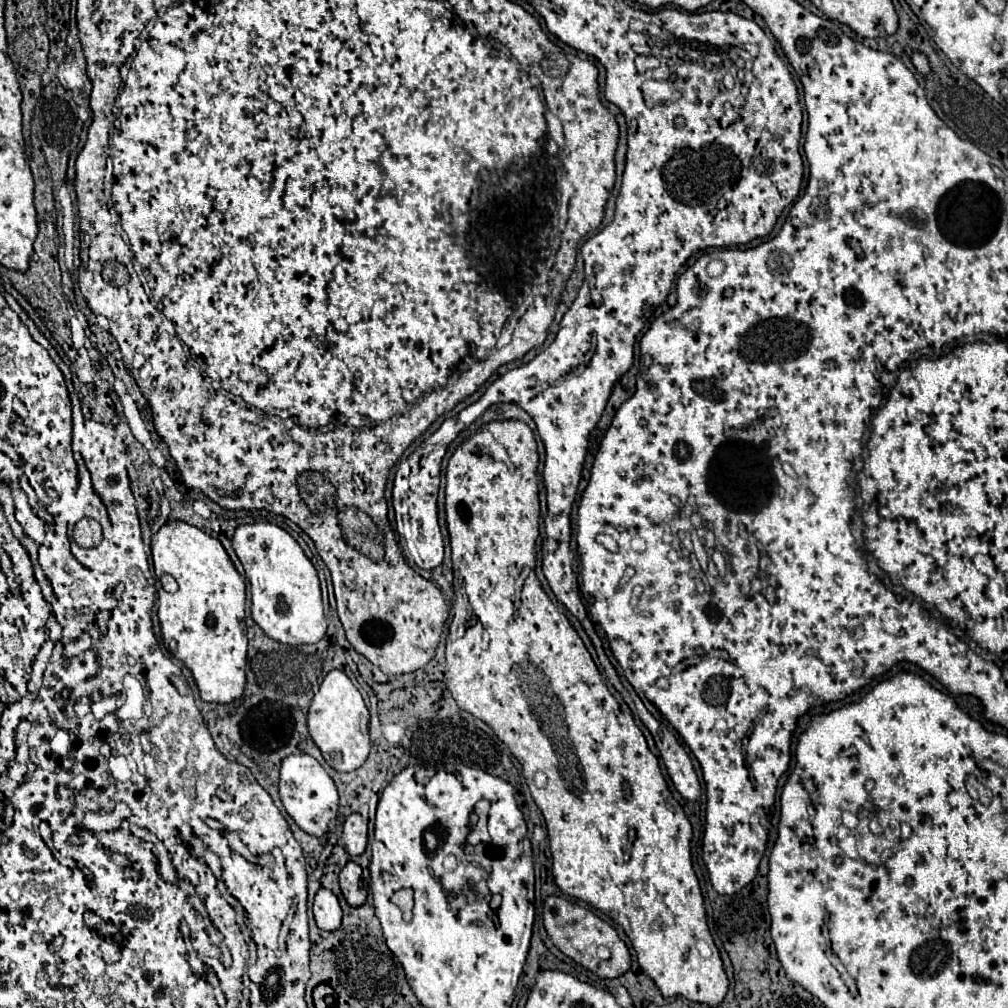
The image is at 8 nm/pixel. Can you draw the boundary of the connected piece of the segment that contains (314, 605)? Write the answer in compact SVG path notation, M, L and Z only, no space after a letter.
M247 524L247 526L239 526L233 534L233 548L245 568L245 576L251 582L251 596L253 596L253 604L251 604L251 616L255 620L255 624L273 640L281 642L281 644L289 644L289 646L299 646L299 644L315 644L325 636L327 630L327 620L325 620L325 612L323 612L323 604L321 604L321 588L319 588L319 578L317 572L311 564L311 560L303 554L301 546L297 544L297 540L287 534L285 530L281 530L275 524Z

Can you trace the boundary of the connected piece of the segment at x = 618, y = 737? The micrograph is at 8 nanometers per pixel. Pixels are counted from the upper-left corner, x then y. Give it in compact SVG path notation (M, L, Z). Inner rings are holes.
M493 420L491 422L491 434L495 440L503 442L503 446L509 452L511 468L505 462L495 462L491 456L475 454L475 452L461 452L457 450L445 472L445 512L447 512L447 528L451 536L451 560L453 560L453 590L455 590L455 606L453 606L453 622L449 626L449 636L447 636L447 674L445 674L445 684L453 696L453 700L459 704L461 710L473 714L475 718L481 718L485 724L493 728L493 732L499 736L499 740L513 752L513 756L521 762L523 766L523 776L527 780L527 786L531 790L531 796L539 810L545 816L547 832L549 832L549 846L551 846L551 856L553 856L553 874L557 886L573 896L579 898L597 910L605 912L611 916L619 926L623 926L625 934L629 936L641 970L657 984L661 990L663 998L673 998L681 996L691 1002L707 1004L707 1006L719 1006L729 992L729 978L725 974L719 950L713 942L713 936L707 928L707 914L705 914L705 904L703 904L703 894L697 882L697 876L693 872L693 862L691 862L691 824L679 806L679 802L671 796L669 786L661 774L659 762L655 754L649 750L643 732L639 726L633 722L631 714L623 714L619 702L615 696L609 692L607 684L603 682L591 654L587 652L583 640L579 634L573 630L569 624L567 616L563 610L557 610L557 606L549 600L549 596L543 592L539 580L535 578L535 547L539 536L539 475L537 472L537 442L533 438L533 432L529 426L521 420ZM703 940L711 948L711 956L701 956L697 950L697 942Z

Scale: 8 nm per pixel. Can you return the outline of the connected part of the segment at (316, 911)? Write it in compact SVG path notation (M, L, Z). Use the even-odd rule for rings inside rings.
M321 888L317 894L315 894L315 900L313 900L313 916L315 916L315 922L319 926L319 930L337 930L341 926L341 906L337 902L337 896L327 890L327 888Z

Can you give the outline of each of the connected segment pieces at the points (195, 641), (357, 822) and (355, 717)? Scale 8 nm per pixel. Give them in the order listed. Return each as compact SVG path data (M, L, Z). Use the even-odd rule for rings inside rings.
M167 522L161 526L161 530L153 536L151 542L151 554L153 554L153 566L157 576L158 618L163 632L163 644L169 646L171 640L177 642L177 650L173 652L175 658L179 658L193 674L193 680L199 688L199 696L205 702L215 704L229 704L233 700L239 700L243 696L243 688L246 684L246 666L248 637L245 623L245 580L235 570L229 554L221 546L219 540L211 538L203 530L187 524L187 522ZM161 574L171 574L179 590L175 594L166 592L160 584Z
M349 814L343 824L343 844L351 856L365 852L368 843L368 823L361 814Z
M331 670L319 692L313 696L309 712L307 712L307 726L313 742L321 750L325 762L335 768L337 772L353 772L357 770L369 756L369 710L353 686L341 670Z

